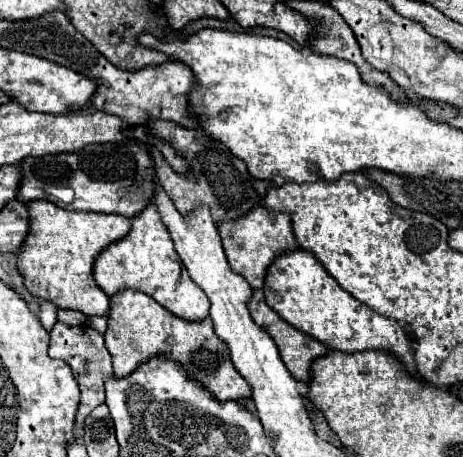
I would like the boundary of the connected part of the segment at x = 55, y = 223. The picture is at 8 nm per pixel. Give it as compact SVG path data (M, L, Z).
M32 201L26 203L28 215L30 215L30 227L28 227L28 235L18 251L18 271L24 277L24 285L26 289L40 299L52 301L54 305L58 305L60 309L76 309L84 315L106 315L110 311L110 297L96 285L94 275L92 275L92 265L96 255L108 247L110 243L122 239L128 229L130 229L130 219L122 217L122 215L110 215L110 213L94 213L94 211L68 211L58 207L56 203L50 201Z

